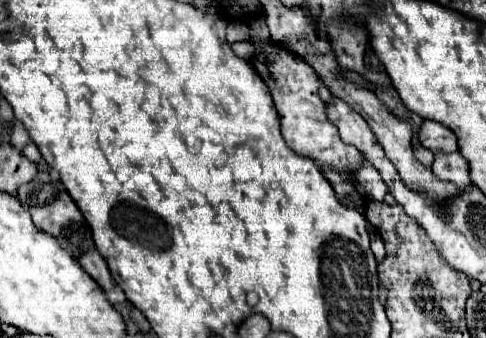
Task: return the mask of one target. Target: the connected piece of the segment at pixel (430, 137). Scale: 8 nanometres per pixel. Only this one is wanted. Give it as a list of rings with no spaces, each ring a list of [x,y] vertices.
[[[425,121],[421,125],[419,141],[423,147],[431,149],[433,153],[453,153],[459,147],[455,133],[435,121]]]

